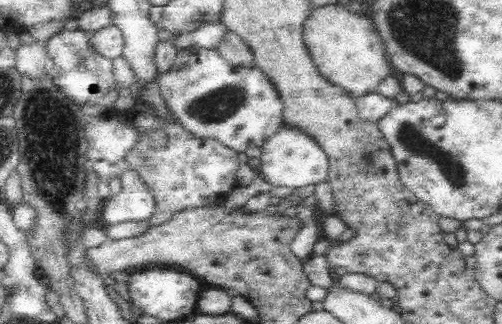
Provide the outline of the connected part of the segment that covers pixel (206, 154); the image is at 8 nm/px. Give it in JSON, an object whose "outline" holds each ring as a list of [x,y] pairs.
{"outline":[[[167,108],[165,115],[154,114],[157,117],[159,127],[153,129],[153,131],[138,129],[137,134],[139,135],[137,135],[135,143],[123,155],[124,167],[129,171],[135,172],[144,183],[145,189],[153,196],[155,211],[151,214],[151,217],[146,219],[146,224],[149,228],[166,224],[177,213],[181,213],[185,209],[222,204],[226,194],[238,186],[236,173],[239,169],[238,152],[234,149],[223,145],[223,143],[215,139],[196,137],[181,122],[175,121],[175,114],[169,108]]]}

